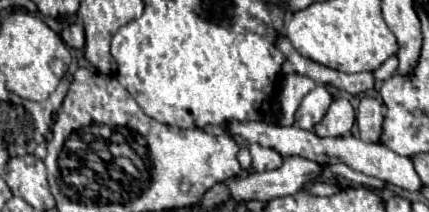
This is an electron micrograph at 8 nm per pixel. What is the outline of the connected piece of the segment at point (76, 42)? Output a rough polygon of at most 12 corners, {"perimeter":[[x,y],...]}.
{"perimeter":[[70,24],[62,30],[62,40],[80,50],[84,28]]}

